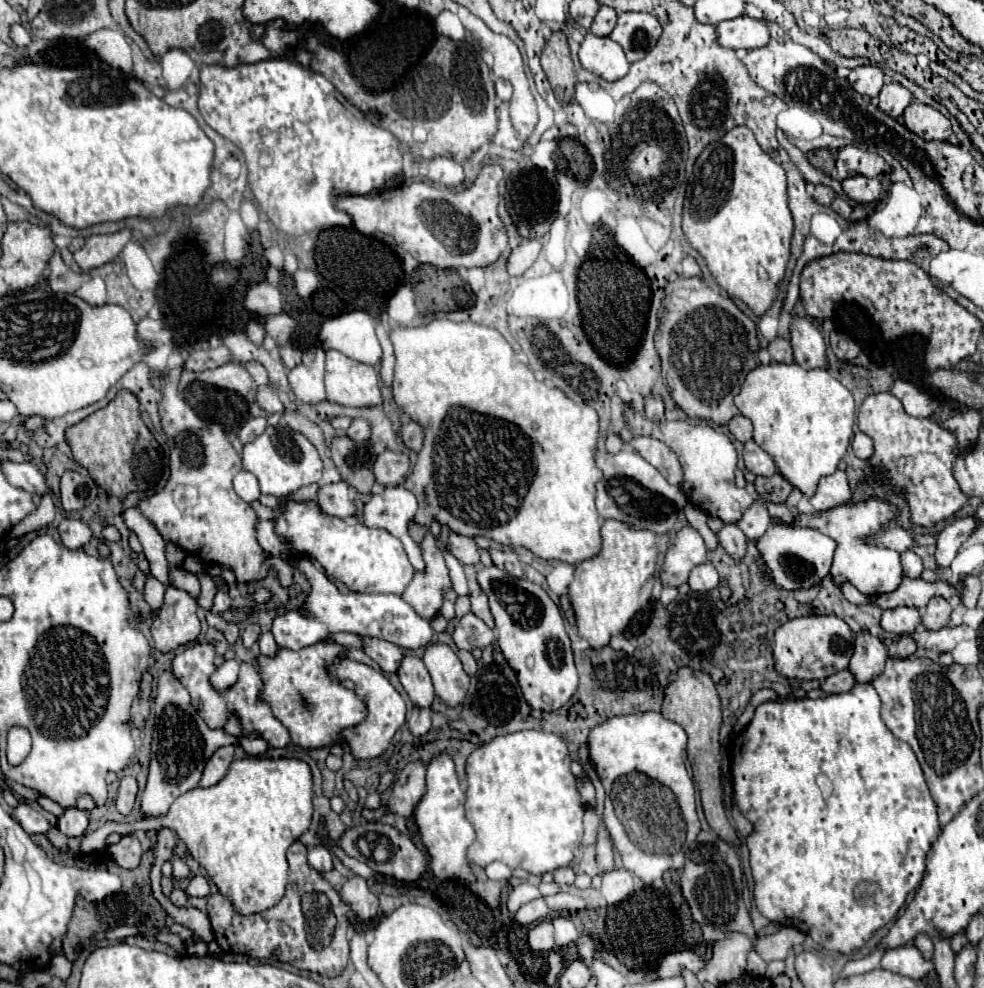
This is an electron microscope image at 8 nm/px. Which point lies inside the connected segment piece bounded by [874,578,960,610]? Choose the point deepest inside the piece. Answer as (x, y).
(916, 593)

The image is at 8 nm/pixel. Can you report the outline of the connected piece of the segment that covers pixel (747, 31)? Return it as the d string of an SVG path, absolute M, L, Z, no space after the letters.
M740 16L734 20L726 20L716 24L716 40L724 48L732 50L754 50L768 44L768 28L762 20Z

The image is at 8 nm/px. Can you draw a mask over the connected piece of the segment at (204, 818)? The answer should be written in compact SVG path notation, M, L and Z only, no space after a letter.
M242 758L242 760L234 760L228 774L214 786L210 788L194 788L190 792L186 792L184 796L176 798L168 810L168 814L158 820L158 826L166 826L172 828L178 838L186 844L186 848L190 850L192 858L208 872L208 878L218 886L218 892L222 896L228 896L228 900L232 900L232 906L236 908L236 912L250 916L252 912L264 912L264 908L272 908L272 904L276 904L276 900L280 900L280 896L284 896L286 890L286 882L288 882L288 862L286 862L286 850L308 830L312 822L312 772L310 766L306 762L294 760L294 758L278 758L278 760L270 760L270 758Z

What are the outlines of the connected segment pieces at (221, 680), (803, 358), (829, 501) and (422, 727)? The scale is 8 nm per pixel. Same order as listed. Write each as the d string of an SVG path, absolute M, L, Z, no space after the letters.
M235 659L225 661L211 675L210 682L212 686L219 692L231 687L238 678L239 667L240 664Z
M794 318L790 332L792 332L790 344L794 350L796 364L800 364L806 370L828 368L824 338L808 318Z
M836 472L832 476L826 476L820 480L816 496L810 498L812 506L816 508L816 512L826 512L832 510L836 506L848 504L852 500L852 486L848 484L846 472Z
M414 708L410 714L410 720L408 720L412 736L424 736L430 730L430 722L432 722L432 710Z

